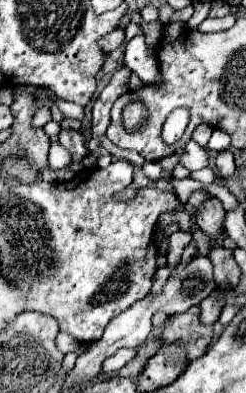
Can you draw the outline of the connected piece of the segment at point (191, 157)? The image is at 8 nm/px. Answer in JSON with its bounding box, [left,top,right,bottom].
[180,141,208,171]

